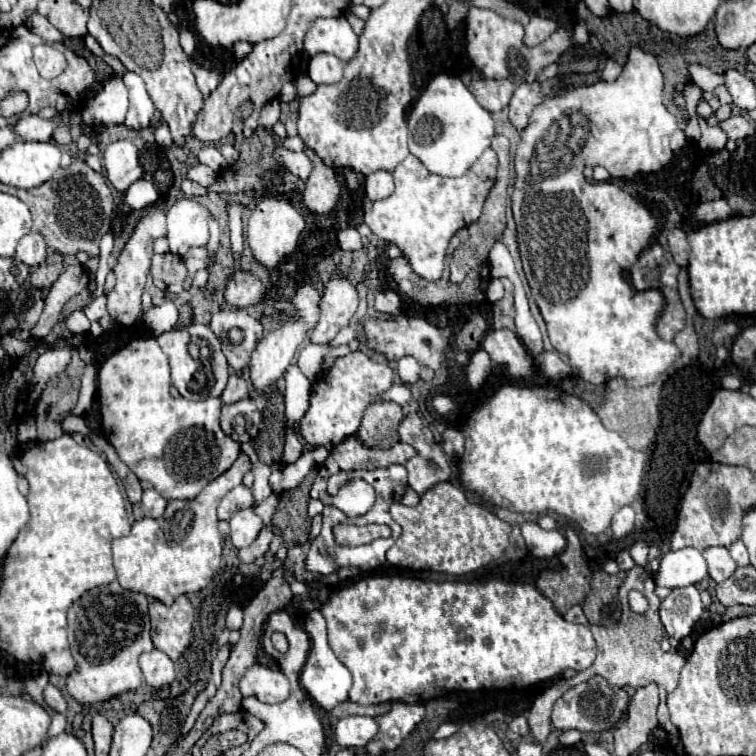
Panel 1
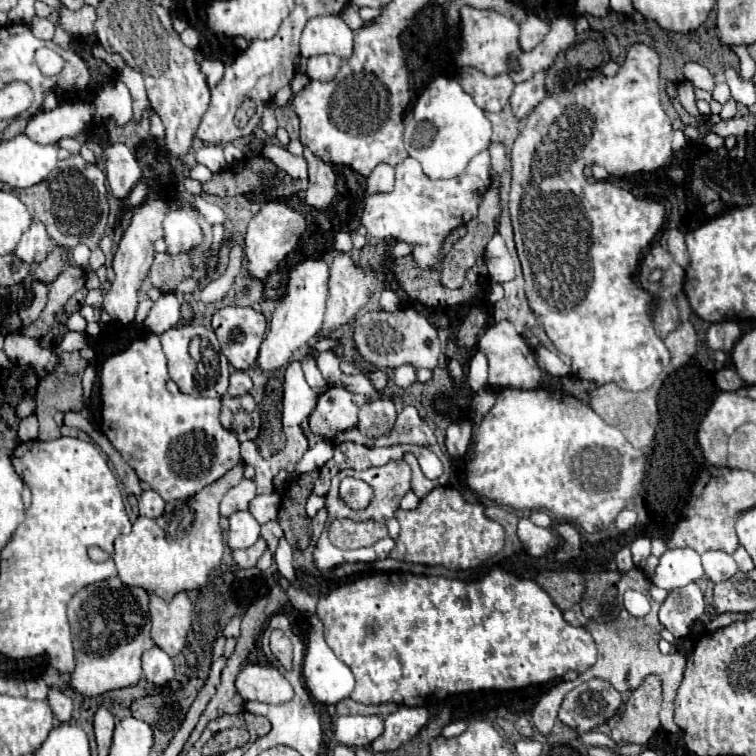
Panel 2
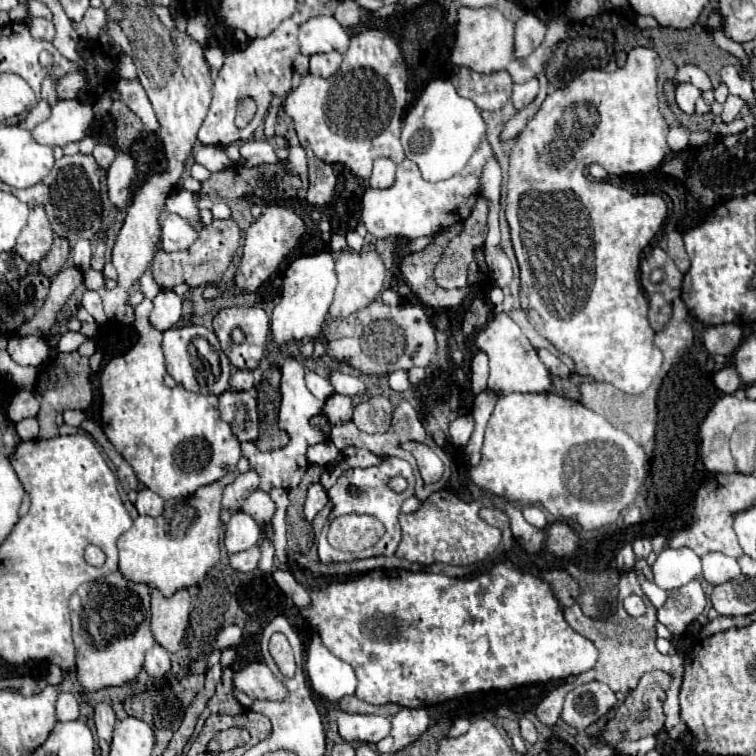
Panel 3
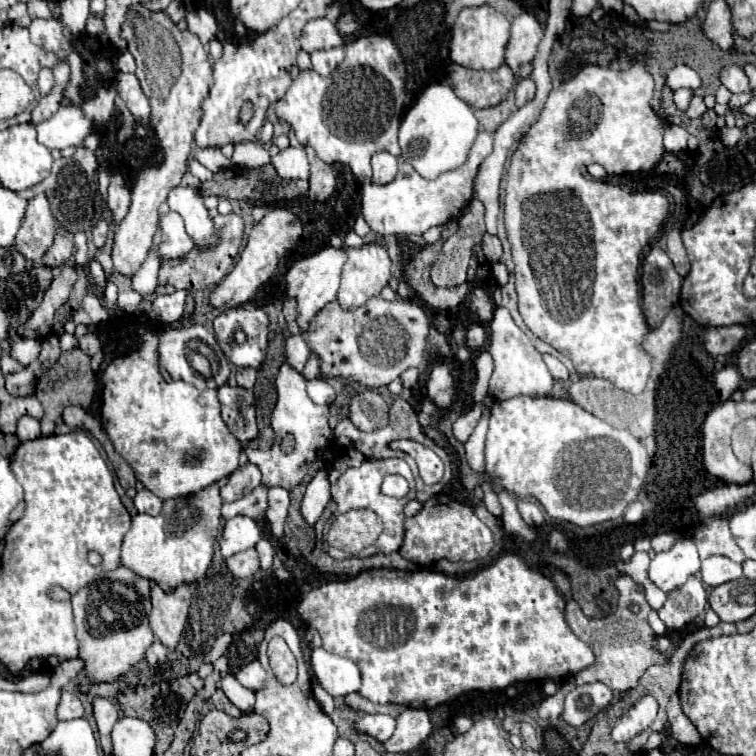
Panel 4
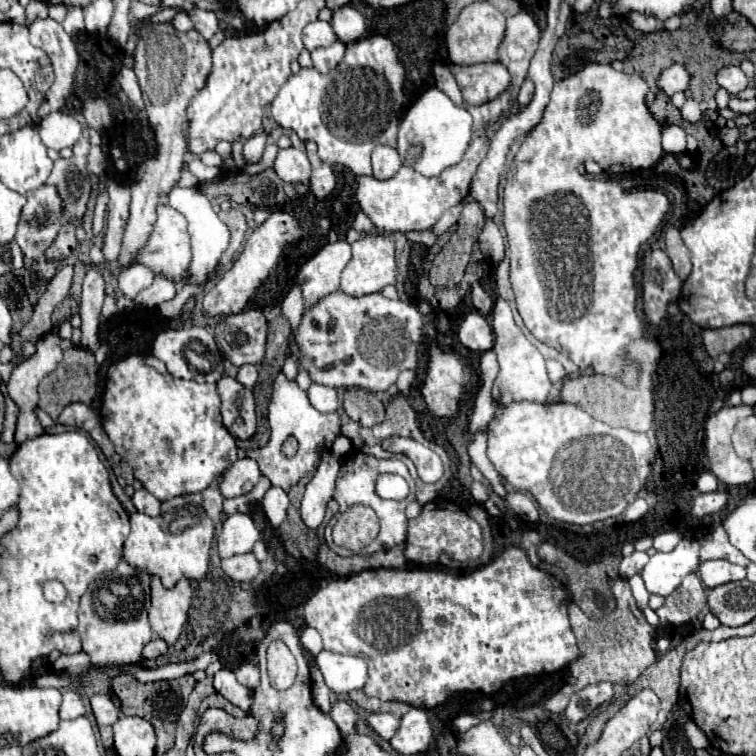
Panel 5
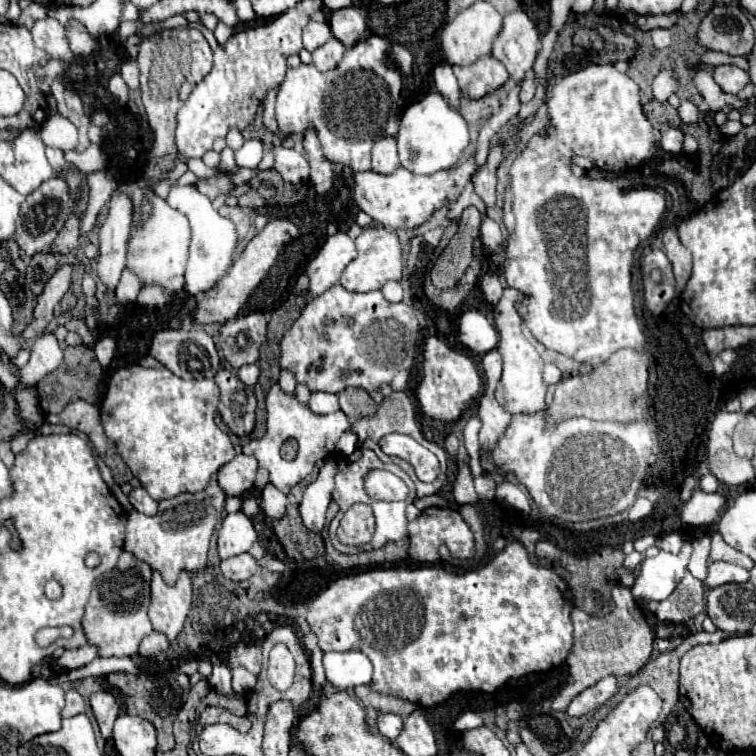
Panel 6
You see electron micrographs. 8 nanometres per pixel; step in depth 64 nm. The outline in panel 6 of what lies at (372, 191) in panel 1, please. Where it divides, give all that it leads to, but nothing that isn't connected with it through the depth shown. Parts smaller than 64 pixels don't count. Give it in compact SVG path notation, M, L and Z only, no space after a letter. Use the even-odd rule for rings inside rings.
M384 136L372 148L372 170L374 172L394 172L400 166L398 148L394 136Z

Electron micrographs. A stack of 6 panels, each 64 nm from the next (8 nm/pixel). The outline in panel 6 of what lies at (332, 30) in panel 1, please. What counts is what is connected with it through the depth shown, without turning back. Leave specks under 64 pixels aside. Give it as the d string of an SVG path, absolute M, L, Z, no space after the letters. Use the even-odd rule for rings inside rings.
M308 22L304 28L304 48L314 52L320 44L324 44L324 40L328 40L328 36L332 36L332 32L326 22Z

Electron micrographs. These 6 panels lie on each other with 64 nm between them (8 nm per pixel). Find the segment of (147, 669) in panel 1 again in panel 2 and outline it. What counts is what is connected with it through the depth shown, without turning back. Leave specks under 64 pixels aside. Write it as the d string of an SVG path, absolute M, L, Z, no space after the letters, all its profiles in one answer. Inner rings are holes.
M158 646L144 652L142 670L146 674L146 680L152 684L158 684L158 686L162 686L174 678L172 658L164 650L160 650Z

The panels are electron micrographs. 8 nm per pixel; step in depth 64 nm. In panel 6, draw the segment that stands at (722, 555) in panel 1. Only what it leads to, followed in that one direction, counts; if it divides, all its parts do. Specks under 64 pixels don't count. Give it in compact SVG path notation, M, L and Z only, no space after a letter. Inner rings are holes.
M710 562L708 564L708 578L706 578L706 584L710 588L716 588L716 586L722 586L722 584L730 584L730 582L736 582L736 584L744 584L750 580L750 574L748 570L736 566L736 564L728 564L728 562Z

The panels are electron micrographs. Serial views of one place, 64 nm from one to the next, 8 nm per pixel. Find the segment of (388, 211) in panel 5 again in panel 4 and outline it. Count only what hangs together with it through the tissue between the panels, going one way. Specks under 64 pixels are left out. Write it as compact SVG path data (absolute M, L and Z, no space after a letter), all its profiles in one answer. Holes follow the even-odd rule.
M480 132L476 142L470 148L468 160L450 172L444 172L436 180L422 178L410 164L400 164L398 176L388 184L362 184L362 216L366 218L372 232L380 236L390 234L424 234L436 224L458 218L460 212L472 200L472 182L478 172L480 162L492 152L492 136L488 132Z

